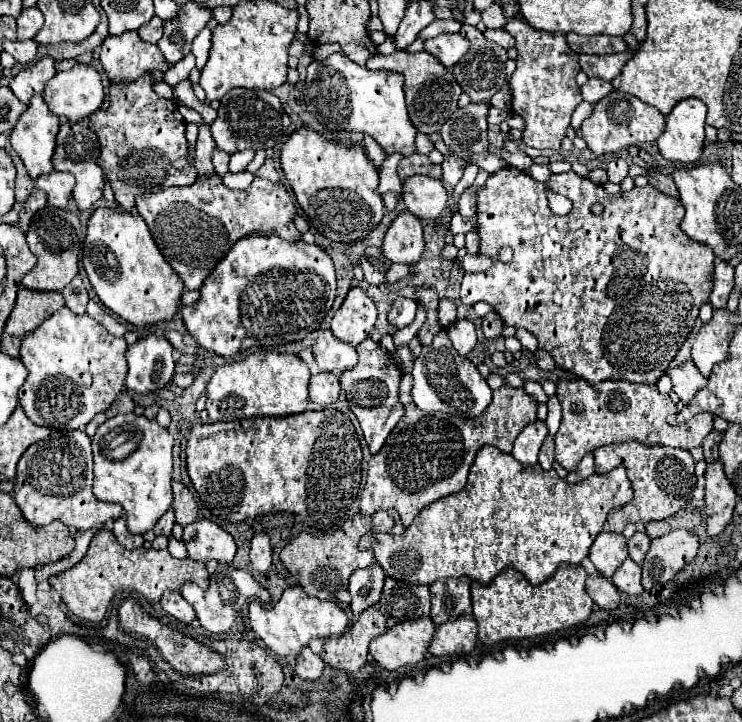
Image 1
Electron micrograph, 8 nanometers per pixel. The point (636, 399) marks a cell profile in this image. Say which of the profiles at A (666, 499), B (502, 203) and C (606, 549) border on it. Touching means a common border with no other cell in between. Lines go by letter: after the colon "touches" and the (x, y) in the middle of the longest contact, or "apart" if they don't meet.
A: touches (643, 445)
B: touches (615, 380)
C: apart

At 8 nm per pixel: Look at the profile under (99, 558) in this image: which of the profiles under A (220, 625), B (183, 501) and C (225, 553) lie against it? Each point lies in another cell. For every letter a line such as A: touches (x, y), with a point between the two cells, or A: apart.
A: touches (197, 585)
B: apart
C: touches (196, 559)

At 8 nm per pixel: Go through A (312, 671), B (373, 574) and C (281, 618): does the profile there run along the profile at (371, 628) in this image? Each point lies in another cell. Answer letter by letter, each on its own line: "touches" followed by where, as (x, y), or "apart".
A: touches (322, 659)
B: touches (367, 608)
C: touches (338, 635)

